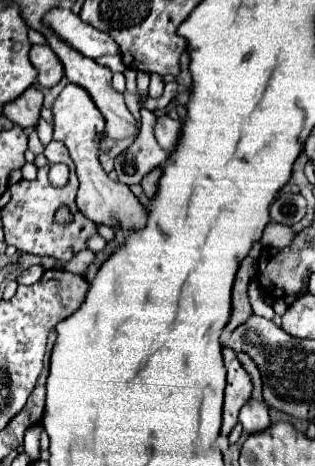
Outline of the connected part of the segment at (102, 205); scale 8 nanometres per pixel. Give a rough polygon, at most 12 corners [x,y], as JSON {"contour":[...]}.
{"contour":[[83,87],[53,103],[53,139],[75,161],[79,211],[139,231],[147,209],[99,161],[105,117]]}

